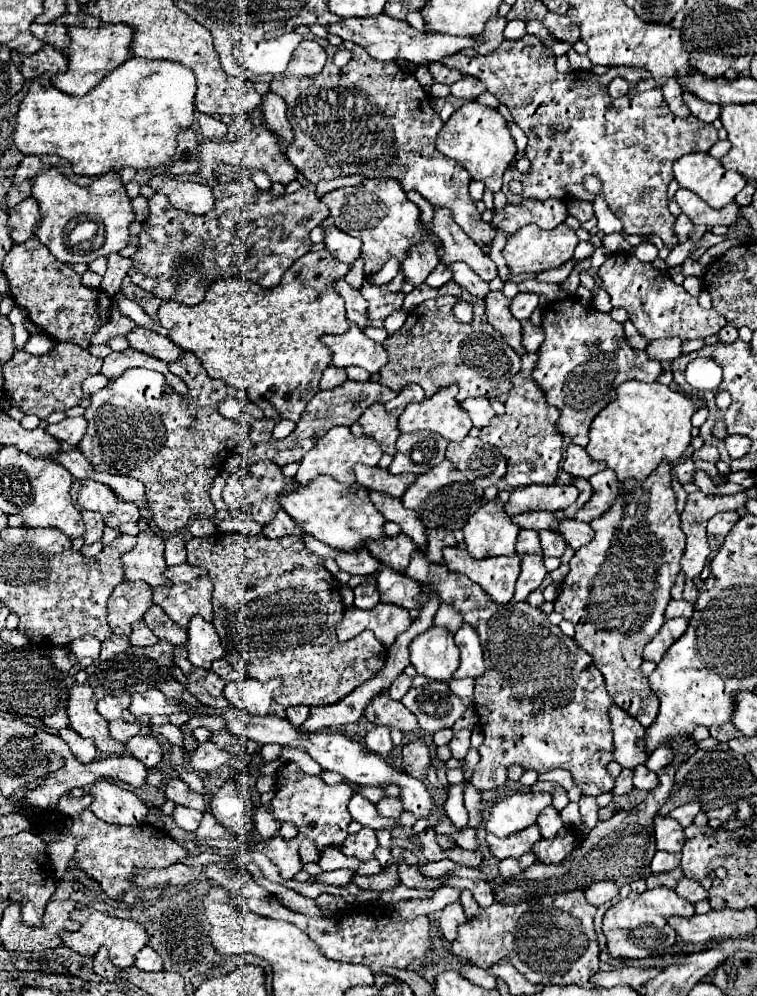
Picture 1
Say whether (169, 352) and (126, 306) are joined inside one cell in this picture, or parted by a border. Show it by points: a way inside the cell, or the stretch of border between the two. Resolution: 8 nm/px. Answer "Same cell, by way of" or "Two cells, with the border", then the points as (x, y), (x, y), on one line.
Two cells, with the border (137, 327), (144, 327), (148, 330), (153, 330), (157, 334), (161, 334), (161, 336), (166, 336), (168, 338)

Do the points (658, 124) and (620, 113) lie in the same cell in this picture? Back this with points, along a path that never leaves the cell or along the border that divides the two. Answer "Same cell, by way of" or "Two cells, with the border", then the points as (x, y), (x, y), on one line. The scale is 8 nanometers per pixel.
Same cell, by way of (640, 113)

